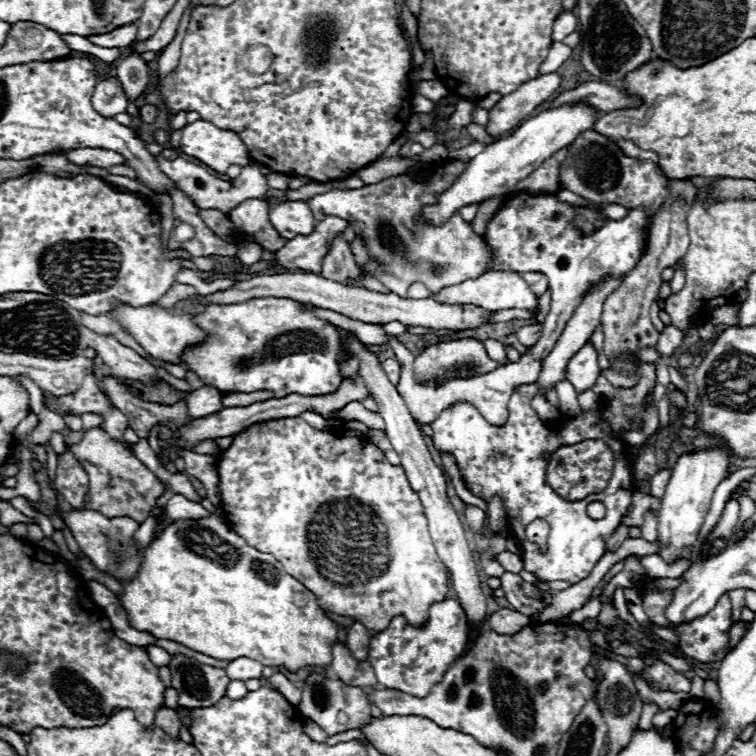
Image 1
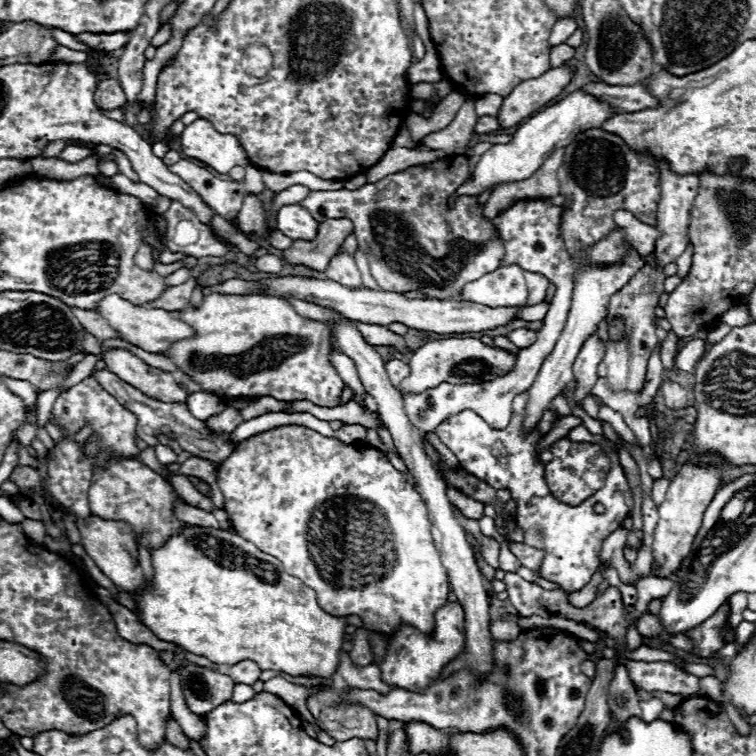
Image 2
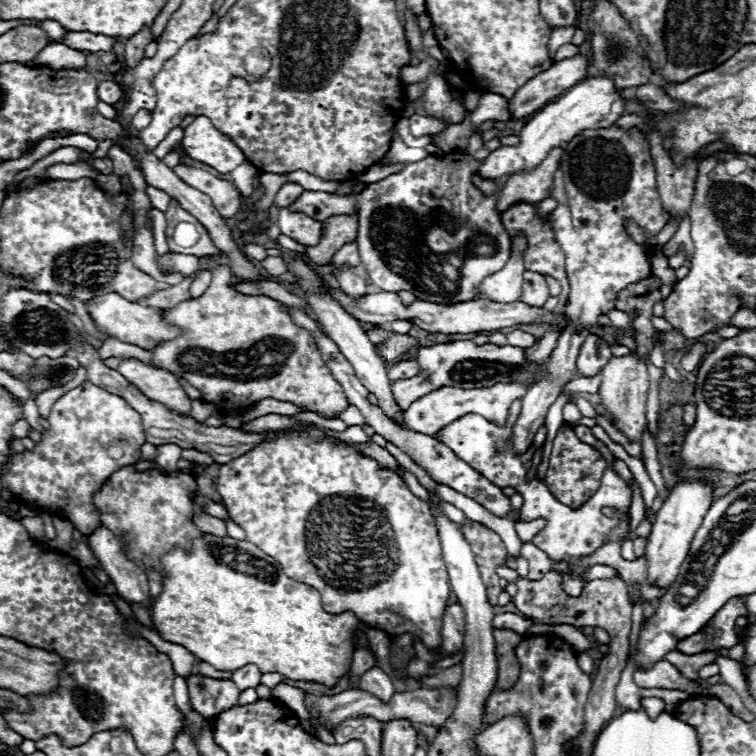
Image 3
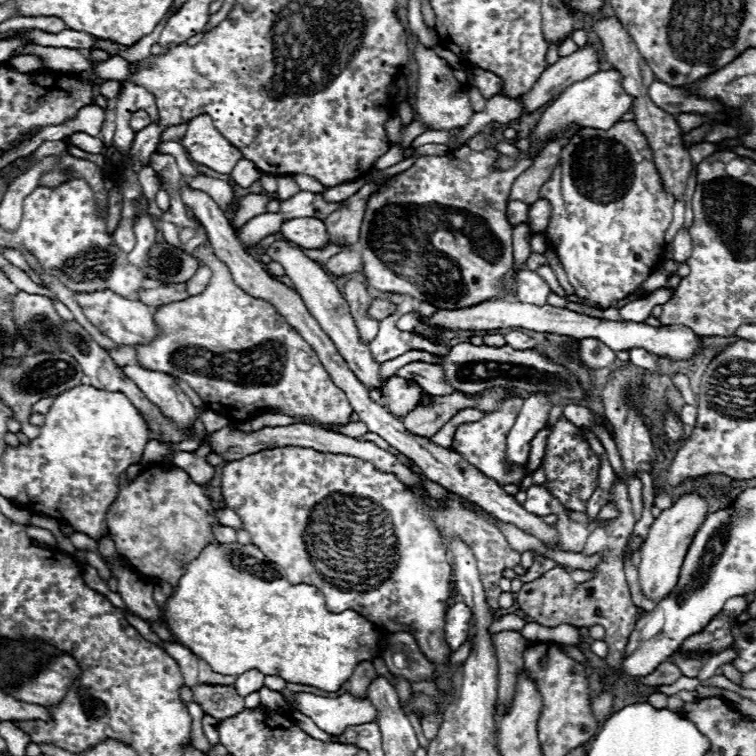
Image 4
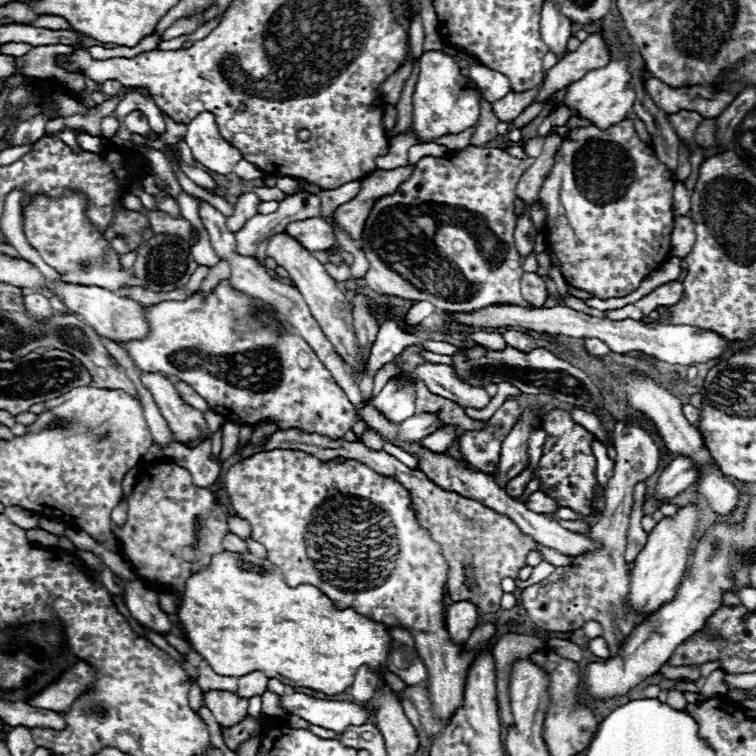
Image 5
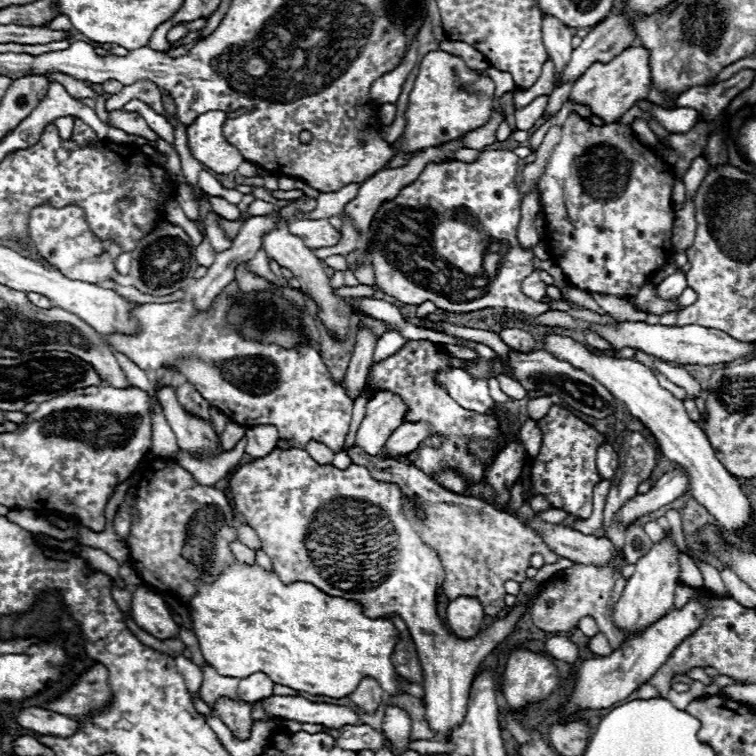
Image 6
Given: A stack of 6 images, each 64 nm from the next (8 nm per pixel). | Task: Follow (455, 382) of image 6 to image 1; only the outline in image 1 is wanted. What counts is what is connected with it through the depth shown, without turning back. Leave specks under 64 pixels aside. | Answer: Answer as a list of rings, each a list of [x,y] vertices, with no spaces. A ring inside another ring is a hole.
[[[388,358],[388,360],[382,362],[382,368],[384,368],[386,376],[392,380],[392,384],[398,384],[398,380],[400,380],[400,372],[402,372],[400,362],[394,360],[394,358]]]

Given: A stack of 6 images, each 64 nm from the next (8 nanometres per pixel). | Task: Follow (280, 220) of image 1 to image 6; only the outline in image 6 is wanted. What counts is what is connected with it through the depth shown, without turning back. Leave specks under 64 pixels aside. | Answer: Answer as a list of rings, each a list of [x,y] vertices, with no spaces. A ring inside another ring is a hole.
[[[296,220],[288,224],[294,236],[300,236],[308,248],[322,248],[322,246],[336,246],[342,234],[328,224],[328,220]]]

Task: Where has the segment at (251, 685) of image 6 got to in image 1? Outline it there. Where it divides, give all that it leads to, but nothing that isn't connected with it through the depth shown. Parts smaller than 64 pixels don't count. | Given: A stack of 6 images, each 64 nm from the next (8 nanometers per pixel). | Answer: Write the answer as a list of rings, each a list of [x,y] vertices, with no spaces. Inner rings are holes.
[[[240,658],[240,660],[232,660],[226,668],[226,674],[230,680],[250,680],[250,678],[260,678],[262,674],[262,664],[250,658]]]

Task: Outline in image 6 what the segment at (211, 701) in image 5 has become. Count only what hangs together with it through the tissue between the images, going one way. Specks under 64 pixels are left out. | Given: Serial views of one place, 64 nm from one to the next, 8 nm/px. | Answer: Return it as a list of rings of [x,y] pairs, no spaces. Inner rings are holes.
[[[220,698],[216,702],[214,714],[222,718],[222,722],[236,734],[238,740],[248,740],[252,732],[252,714],[250,714],[250,704],[248,702],[232,702],[226,698]]]

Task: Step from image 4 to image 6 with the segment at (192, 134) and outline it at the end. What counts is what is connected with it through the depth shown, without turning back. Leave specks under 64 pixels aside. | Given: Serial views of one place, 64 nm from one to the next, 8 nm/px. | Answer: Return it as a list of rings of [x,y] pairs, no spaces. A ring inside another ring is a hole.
[[[216,110],[200,114],[186,128],[188,148],[192,156],[200,164],[218,174],[230,174],[238,170],[238,166],[244,162],[244,156],[224,138],[222,132],[224,122],[226,122],[226,112]]]

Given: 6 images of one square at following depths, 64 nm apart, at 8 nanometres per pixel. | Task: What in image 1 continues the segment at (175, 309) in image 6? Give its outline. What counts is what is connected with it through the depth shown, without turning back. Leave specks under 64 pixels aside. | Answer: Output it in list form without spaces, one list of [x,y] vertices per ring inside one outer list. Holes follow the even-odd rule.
[[[252,298],[248,302],[238,304],[206,304],[204,312],[192,314],[190,320],[198,324],[206,332],[206,340],[194,346],[186,346],[180,354],[182,366],[194,372],[204,384],[214,386],[222,394],[230,392],[258,392],[270,390],[276,398],[284,398],[288,394],[300,396],[324,396],[338,390],[342,376],[338,368],[342,342],[338,330],[314,316],[314,312],[304,312],[300,302],[290,298]]]

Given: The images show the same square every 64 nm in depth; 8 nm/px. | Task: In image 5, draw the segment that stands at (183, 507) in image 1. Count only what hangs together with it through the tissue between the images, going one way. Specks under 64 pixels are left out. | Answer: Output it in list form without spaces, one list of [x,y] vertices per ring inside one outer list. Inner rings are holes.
[[[228,534],[228,536],[224,538],[224,548],[230,550],[230,552],[238,552],[238,554],[248,552],[248,544],[246,544],[244,540],[240,540],[236,534]]]

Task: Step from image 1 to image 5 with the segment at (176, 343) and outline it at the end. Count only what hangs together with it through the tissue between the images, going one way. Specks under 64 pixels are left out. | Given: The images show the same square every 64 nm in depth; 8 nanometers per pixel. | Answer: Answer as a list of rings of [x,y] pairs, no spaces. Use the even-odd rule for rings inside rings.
[[[56,282],[54,290],[50,290],[70,312],[78,314],[88,326],[92,326],[100,336],[110,338],[114,342],[120,340],[140,340],[144,332],[148,332],[148,322],[144,320],[144,306],[130,300],[122,298],[106,288],[100,286],[84,286],[84,284],[70,284],[70,282]]]

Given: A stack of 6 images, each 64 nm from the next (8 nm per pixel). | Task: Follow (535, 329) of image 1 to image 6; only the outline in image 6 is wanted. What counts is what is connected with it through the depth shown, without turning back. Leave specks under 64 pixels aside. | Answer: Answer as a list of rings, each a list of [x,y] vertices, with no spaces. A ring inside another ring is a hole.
[[[504,328],[502,332],[498,332],[498,336],[514,350],[518,352],[528,352],[532,348],[540,348],[540,342],[536,342],[532,338],[532,334],[520,330],[520,328]]]

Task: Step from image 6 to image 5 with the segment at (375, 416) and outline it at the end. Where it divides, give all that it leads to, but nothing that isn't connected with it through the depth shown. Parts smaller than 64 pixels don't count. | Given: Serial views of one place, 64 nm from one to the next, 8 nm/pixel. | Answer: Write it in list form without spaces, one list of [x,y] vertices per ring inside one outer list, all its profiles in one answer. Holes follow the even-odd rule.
[[[390,380],[378,396],[370,398],[370,404],[384,414],[384,418],[400,424],[414,414],[414,390],[398,386],[394,380]],[[366,426],[366,432],[362,434],[362,438],[360,438],[360,442],[364,442],[370,450],[382,450],[382,446],[384,446],[384,436],[382,434],[378,434],[376,430],[372,430],[372,428],[368,428]]]

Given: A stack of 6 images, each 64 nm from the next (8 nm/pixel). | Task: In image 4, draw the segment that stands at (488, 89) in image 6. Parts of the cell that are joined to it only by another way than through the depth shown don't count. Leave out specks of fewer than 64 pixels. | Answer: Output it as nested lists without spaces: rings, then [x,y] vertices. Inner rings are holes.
[[[414,44],[414,58],[418,62],[418,84],[414,92],[414,112],[416,118],[430,126],[432,130],[452,130],[452,128],[464,128],[474,110],[470,106],[470,96],[464,90],[464,86],[454,78],[454,72],[450,64],[440,58],[432,48],[424,48],[420,44]]]

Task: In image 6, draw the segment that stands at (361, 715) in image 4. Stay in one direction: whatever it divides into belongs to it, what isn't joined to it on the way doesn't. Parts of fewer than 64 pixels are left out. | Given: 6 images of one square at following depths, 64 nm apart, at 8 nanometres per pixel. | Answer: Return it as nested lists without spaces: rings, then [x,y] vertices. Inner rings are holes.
[[[270,696],[262,700],[268,716],[280,720],[296,720],[302,724],[322,724],[326,728],[340,728],[344,724],[358,724],[358,714],[344,706],[310,702],[302,696]]]

